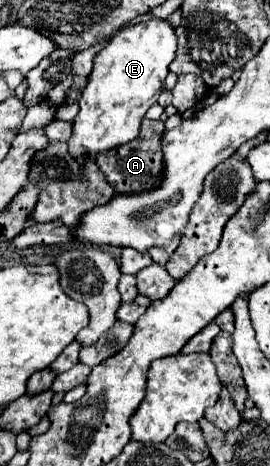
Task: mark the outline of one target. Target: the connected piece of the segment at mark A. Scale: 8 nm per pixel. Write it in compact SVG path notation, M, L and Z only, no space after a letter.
M144 117L140 135L132 143L124 143L120 147L114 147L112 151L96 153L96 165L100 167L108 183L112 183L116 193L138 193L156 187L162 173L162 147L160 147L162 131L164 131L162 121L150 121Z

